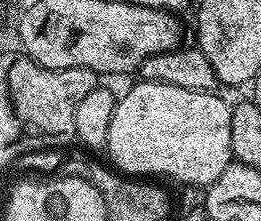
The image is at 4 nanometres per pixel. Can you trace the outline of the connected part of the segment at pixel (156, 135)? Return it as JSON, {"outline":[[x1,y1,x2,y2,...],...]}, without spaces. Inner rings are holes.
{"outline":[[141,80,135,82,135,86,132,87,123,98,121,95,114,103,112,122,108,124,108,140,104,147,105,153,110,153,111,160,109,159,109,161,126,176,154,176,150,174,167,174,168,177,175,178,176,181,183,182,186,186,205,188,213,184,220,176,220,172,224,172,224,168,229,166,232,161,230,151,230,145,232,144,231,103,226,103,225,100,221,98,221,93,211,92,209,90,196,92,188,88,176,88,176,84,160,84,159,82,143,82]]}

